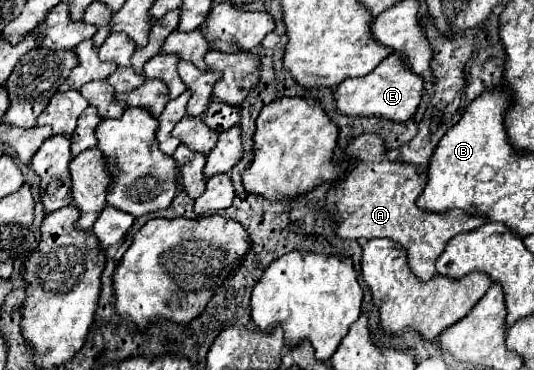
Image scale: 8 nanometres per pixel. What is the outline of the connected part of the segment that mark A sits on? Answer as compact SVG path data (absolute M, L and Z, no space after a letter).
M373 133L361 135L353 145L345 149L345 153L351 157L351 171L345 175L343 181L335 183L327 191L327 211L337 217L337 227L335 235L341 239L377 239L377 237L387 237L395 243L399 243L407 251L407 263L415 277L419 281L429 281L435 275L435 261L449 243L459 233L469 233L485 223L485 217L477 215L467 215L461 211L449 211L449 213L427 213L417 207L417 195L425 187L425 173L419 173L413 169L413 165L401 163L401 161L389 161L385 155L383 139Z

